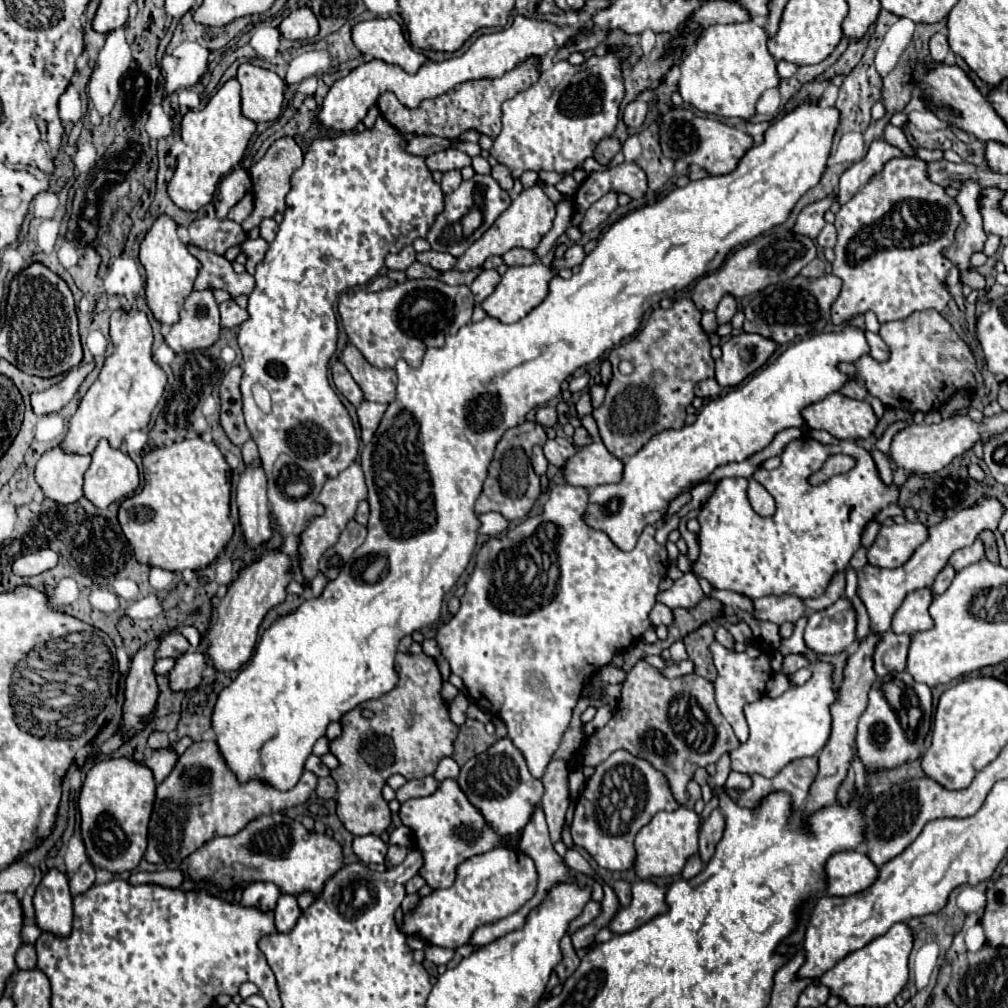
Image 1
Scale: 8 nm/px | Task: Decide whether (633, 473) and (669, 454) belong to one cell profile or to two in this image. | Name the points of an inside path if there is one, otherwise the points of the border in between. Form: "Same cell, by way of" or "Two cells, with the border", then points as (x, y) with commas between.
Same cell, by way of (653, 466)

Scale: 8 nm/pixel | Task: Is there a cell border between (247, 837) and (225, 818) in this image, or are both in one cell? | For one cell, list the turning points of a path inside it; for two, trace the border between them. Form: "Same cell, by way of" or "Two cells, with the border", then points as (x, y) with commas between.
Two cells, with the border (178, 865), (189, 855), (198, 851), (205, 843), (215, 839), (215, 837), (236, 835), (247, 823), (261, 815), (285, 813)

